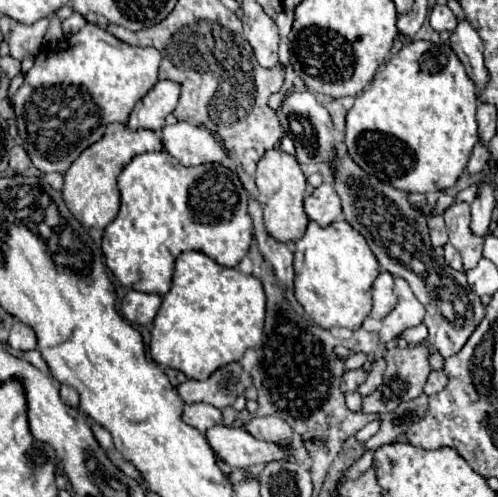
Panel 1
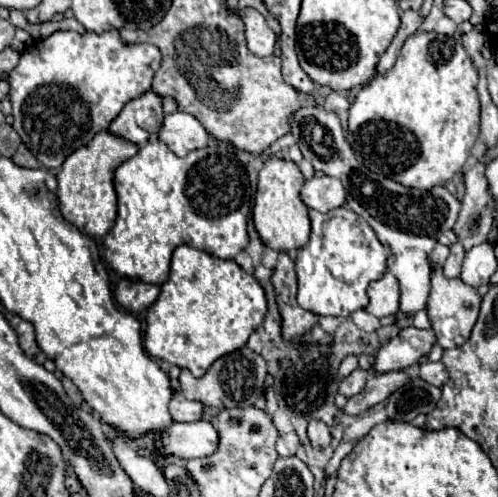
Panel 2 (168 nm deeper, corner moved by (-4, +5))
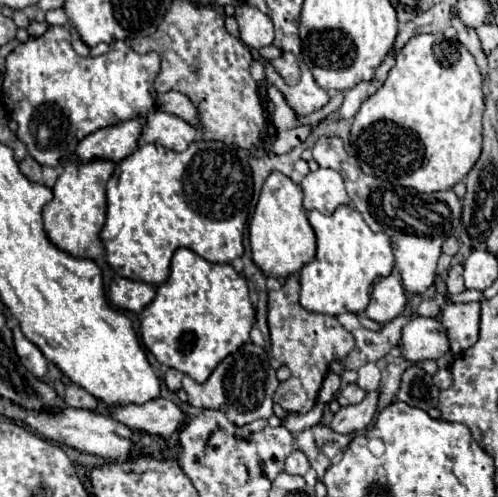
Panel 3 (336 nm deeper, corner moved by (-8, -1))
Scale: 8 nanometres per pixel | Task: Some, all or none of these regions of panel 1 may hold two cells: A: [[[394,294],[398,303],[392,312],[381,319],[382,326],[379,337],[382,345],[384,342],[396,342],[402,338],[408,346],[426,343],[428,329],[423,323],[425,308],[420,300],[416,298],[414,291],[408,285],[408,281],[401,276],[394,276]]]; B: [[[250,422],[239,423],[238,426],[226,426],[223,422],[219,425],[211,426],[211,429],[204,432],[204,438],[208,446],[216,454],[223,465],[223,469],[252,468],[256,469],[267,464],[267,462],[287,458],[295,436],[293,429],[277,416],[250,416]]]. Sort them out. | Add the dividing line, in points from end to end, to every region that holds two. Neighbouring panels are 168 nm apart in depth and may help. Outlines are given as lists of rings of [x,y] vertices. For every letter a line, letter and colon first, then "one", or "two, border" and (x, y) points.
A: two, border (422, 323), (404, 329), (396, 337), (397, 339)
B: two, border (242, 423), (242, 426), (256, 438), (270, 441), (276, 445), (287, 445), (290, 447)

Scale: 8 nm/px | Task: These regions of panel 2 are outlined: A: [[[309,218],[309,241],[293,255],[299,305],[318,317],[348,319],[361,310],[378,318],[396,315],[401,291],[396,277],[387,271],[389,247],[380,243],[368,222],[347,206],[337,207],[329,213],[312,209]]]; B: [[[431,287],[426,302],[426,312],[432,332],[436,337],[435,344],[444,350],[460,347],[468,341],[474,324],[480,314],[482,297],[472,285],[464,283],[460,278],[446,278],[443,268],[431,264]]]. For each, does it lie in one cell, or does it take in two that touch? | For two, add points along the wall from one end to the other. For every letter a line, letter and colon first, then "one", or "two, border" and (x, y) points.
A: two, border (386, 269), (367, 287), (366, 294), (369, 303), (365, 307), (366, 309)
B: one

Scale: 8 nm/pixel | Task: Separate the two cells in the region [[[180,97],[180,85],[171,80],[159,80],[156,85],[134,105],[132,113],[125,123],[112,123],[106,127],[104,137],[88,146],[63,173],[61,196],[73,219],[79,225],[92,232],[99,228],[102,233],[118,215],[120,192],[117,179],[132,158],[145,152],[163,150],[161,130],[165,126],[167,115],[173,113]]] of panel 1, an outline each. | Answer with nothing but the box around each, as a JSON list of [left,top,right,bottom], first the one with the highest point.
[[125,80,180,132],[61,123,163,233]]

